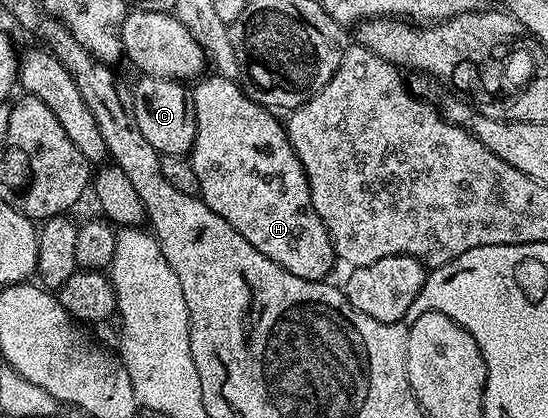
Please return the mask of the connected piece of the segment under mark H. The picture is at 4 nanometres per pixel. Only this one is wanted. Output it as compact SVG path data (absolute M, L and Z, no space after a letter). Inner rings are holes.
M206 74L193 85L192 107L196 114L196 140L189 154L192 170L200 178L198 196L228 226L232 226L249 244L256 246L260 254L272 258L284 270L296 274L296 278L325 281L330 267L336 264L332 238L312 206L312 194L304 166L286 133L286 125L269 108L263 108L244 91L238 80L226 76Z

